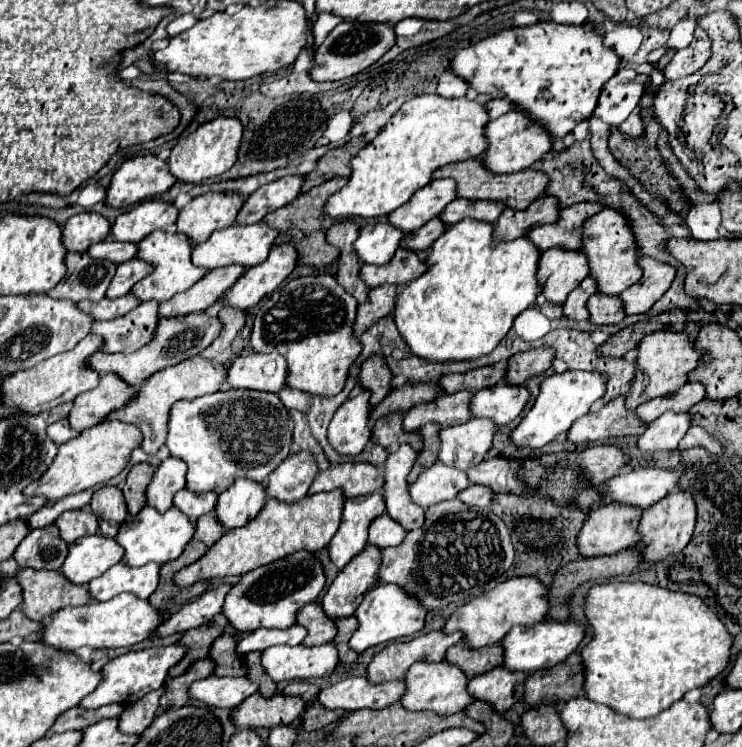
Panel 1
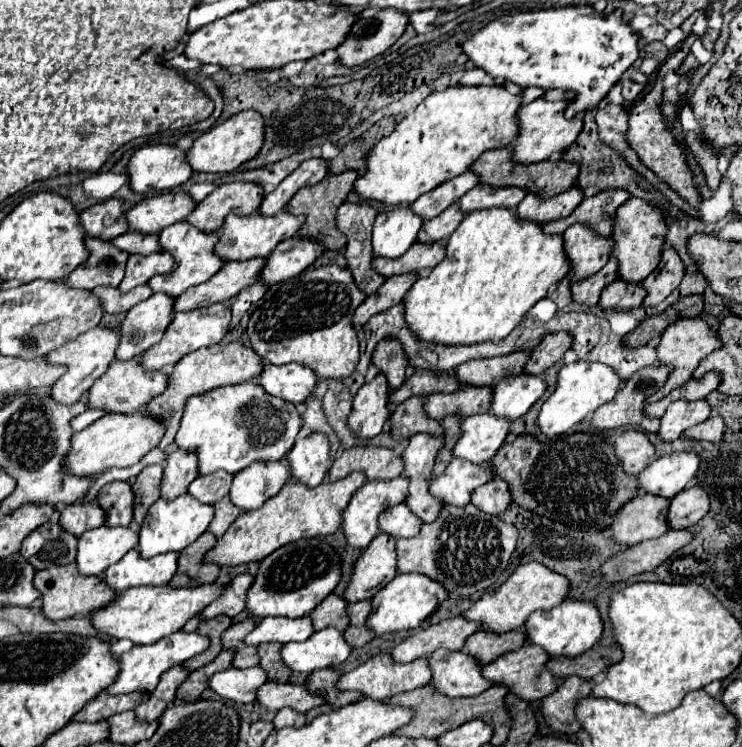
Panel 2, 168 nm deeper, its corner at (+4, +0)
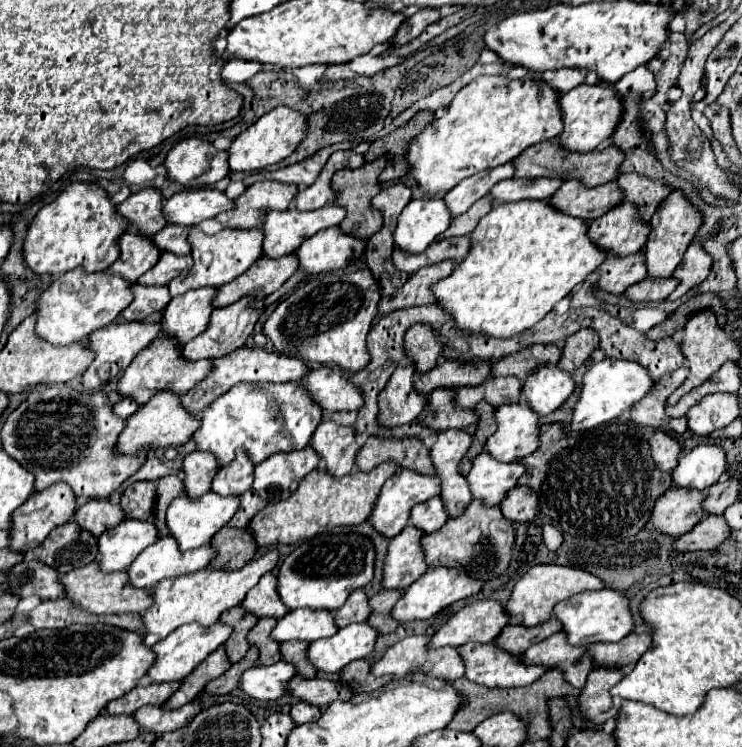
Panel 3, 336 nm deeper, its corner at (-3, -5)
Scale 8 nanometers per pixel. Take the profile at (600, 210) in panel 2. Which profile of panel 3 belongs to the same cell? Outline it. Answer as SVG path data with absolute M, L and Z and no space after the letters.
M621 174L617 178L617 184L625 190L625 200L637 202L639 212L647 220L651 220L659 204L675 190L673 186L661 180L651 180L641 174Z

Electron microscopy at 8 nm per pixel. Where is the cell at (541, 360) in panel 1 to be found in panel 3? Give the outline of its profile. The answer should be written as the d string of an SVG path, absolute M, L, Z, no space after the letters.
M581 328L573 336L567 338L563 346L563 358L559 360L559 368L567 372L575 372L581 364L585 364L591 354L599 348L599 334L591 328Z

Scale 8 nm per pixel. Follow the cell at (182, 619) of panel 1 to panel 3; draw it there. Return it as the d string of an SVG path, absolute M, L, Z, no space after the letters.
M271 572L261 576L259 584L253 586L253 590L245 596L245 600L241 604L243 604L243 608L255 612L259 618L263 618L263 616L283 618L289 612L289 608L279 598L277 576Z

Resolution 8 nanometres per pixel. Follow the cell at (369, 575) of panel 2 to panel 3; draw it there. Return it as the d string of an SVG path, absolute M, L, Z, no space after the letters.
M407 526L401 534L397 534L387 552L383 588L401 588L405 590L415 580L419 580L427 572L421 538L425 532L417 526Z

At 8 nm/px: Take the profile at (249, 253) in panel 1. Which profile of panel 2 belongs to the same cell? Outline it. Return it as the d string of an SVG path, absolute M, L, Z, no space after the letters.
M280 211L272 217L264 217L260 213L238 217L238 215L230 213L218 231L218 243L214 247L214 253L218 257L222 257L224 261L246 261L252 257L266 259L280 241L294 237L302 223L304 223L304 217L296 217L296 215L290 215L286 211Z

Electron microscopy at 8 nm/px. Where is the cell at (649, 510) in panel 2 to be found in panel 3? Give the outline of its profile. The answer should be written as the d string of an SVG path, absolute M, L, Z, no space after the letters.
M671 486L655 504L651 516L653 528L663 530L671 536L683 536L705 516L703 500L705 492L701 490Z

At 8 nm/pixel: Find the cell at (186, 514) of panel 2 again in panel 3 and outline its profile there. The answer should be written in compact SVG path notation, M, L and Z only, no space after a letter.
M207 492L199 498L189 498L187 494L175 498L167 510L167 526L171 536L177 538L181 550L199 548L211 542L211 538L233 518L239 510L239 496L221 496L217 492Z

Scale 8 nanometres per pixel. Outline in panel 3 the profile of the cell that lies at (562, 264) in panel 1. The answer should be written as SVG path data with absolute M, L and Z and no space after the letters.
M623 202L601 218L589 222L589 238L613 256L625 256L645 246L651 232L635 202Z

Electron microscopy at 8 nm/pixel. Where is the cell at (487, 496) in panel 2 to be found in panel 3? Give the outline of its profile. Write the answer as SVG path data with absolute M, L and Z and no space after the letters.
M515 486L501 502L501 510L511 522L529 522L539 512L539 496L529 486Z

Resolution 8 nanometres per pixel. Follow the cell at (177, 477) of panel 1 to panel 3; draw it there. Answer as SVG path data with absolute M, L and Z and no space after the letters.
M191 452L185 456L183 462L185 470L185 492L191 498L199 498L211 490L211 482L219 472L219 464L215 454L211 452Z

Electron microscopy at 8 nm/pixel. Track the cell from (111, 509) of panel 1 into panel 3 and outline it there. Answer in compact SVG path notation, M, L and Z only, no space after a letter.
M135 482L131 484L121 498L121 508L127 518L147 520L153 514L157 498L157 482Z

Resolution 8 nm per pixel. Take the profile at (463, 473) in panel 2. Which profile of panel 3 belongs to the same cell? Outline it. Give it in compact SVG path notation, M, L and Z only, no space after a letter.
M481 452L475 458L471 472L467 474L473 498L483 498L483 502L491 502L497 506L505 500L507 492L517 486L517 480L523 476L525 466L521 462L499 462L491 454Z

